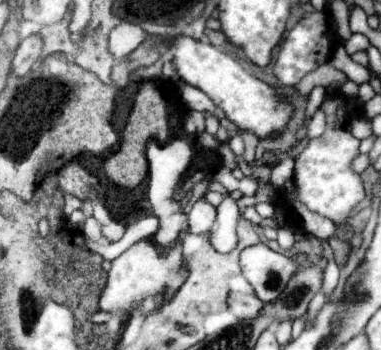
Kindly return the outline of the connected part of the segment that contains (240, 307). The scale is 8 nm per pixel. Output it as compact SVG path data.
M231 293L229 295L229 309L239 319L255 319L255 317L259 317L259 313L263 309L263 303L255 295Z

